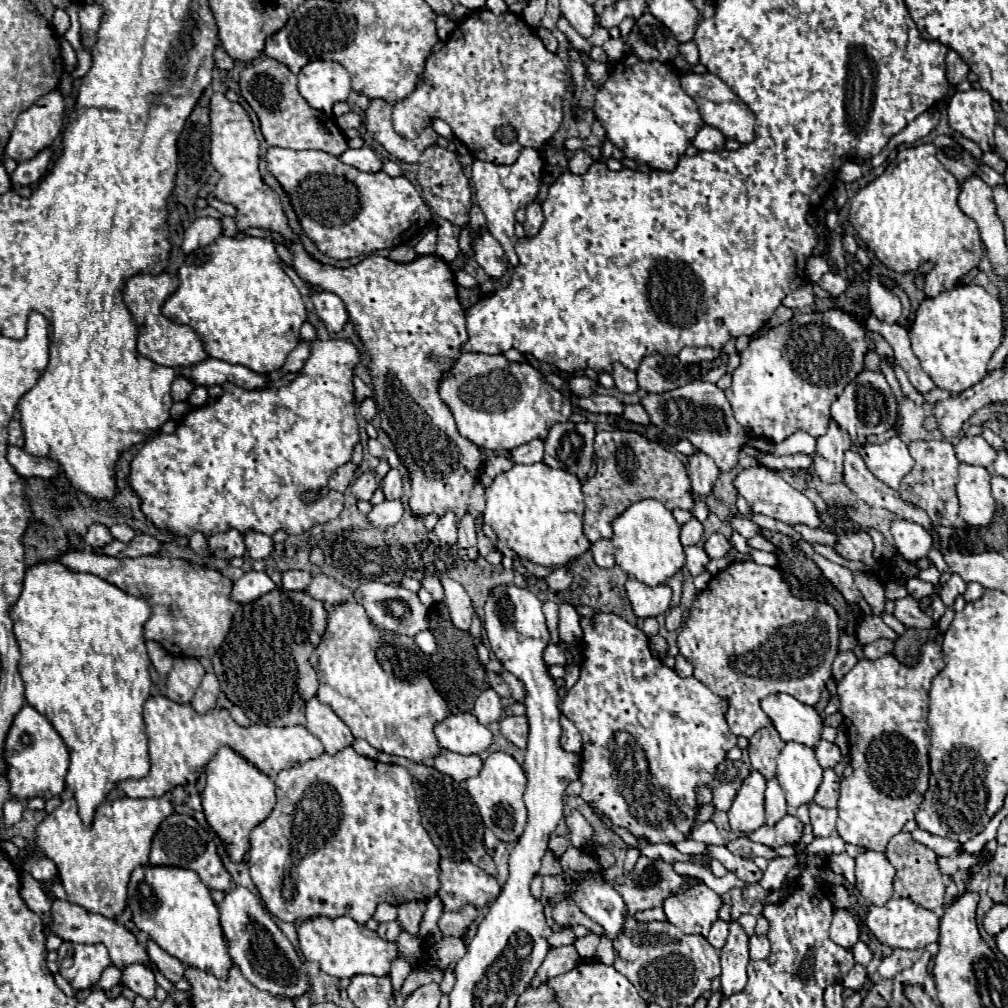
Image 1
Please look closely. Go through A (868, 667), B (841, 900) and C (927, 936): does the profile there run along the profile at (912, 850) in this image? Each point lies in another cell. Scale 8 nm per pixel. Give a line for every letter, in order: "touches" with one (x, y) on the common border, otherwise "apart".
A: touches (891, 838)
B: apart
C: touches (918, 903)

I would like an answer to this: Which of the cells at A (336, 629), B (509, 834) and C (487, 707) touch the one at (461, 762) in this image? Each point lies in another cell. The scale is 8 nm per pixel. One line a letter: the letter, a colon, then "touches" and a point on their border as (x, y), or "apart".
A: touches (436, 755)
B: touches (477, 772)
C: apart

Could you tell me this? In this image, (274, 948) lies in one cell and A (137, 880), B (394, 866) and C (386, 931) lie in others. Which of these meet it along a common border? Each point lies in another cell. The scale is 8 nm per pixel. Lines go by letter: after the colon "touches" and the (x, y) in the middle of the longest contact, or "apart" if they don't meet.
A: touches (223, 935)
B: touches (265, 906)
C: apart

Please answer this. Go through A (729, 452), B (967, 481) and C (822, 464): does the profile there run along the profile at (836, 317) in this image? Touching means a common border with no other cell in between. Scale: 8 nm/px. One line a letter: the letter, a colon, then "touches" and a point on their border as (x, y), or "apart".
A: touches (733, 415)
B: apart
C: touches (826, 429)

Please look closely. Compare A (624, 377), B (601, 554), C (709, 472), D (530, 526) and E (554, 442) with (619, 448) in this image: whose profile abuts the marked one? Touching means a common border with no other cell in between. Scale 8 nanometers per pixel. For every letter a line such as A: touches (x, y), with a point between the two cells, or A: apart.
A: apart
B: touches (600, 539)
C: touches (688, 478)
D: touches (583, 513)
E: touches (593, 447)

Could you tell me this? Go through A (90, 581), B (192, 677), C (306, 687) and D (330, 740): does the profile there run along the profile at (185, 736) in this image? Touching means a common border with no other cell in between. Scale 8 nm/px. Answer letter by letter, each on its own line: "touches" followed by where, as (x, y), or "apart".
A: touches (146, 744)
B: touches (173, 700)
C: touches (278, 726)
D: touches (316, 737)

